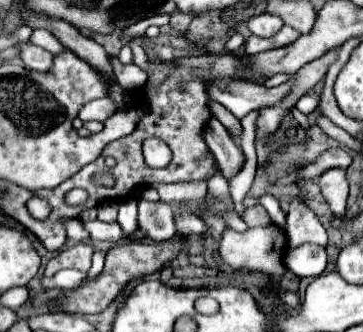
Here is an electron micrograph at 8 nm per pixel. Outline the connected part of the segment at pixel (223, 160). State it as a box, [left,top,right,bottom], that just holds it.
[206,119,244,181]

